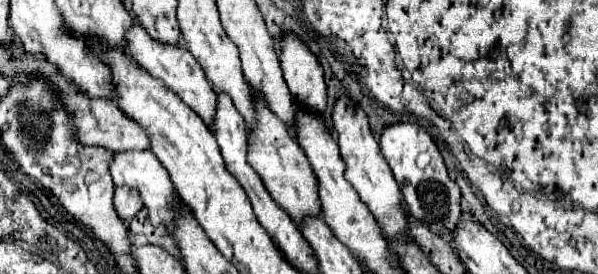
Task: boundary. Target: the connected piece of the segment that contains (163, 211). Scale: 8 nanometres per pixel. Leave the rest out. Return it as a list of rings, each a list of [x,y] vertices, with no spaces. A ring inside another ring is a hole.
[[[126,151],[122,155],[114,155],[110,163],[110,173],[116,187],[126,185],[140,191],[140,197],[144,201],[144,207],[148,209],[152,225],[166,225],[168,231],[174,231],[176,219],[184,215],[186,203],[178,195],[168,171],[162,167],[162,163],[152,151]]]

